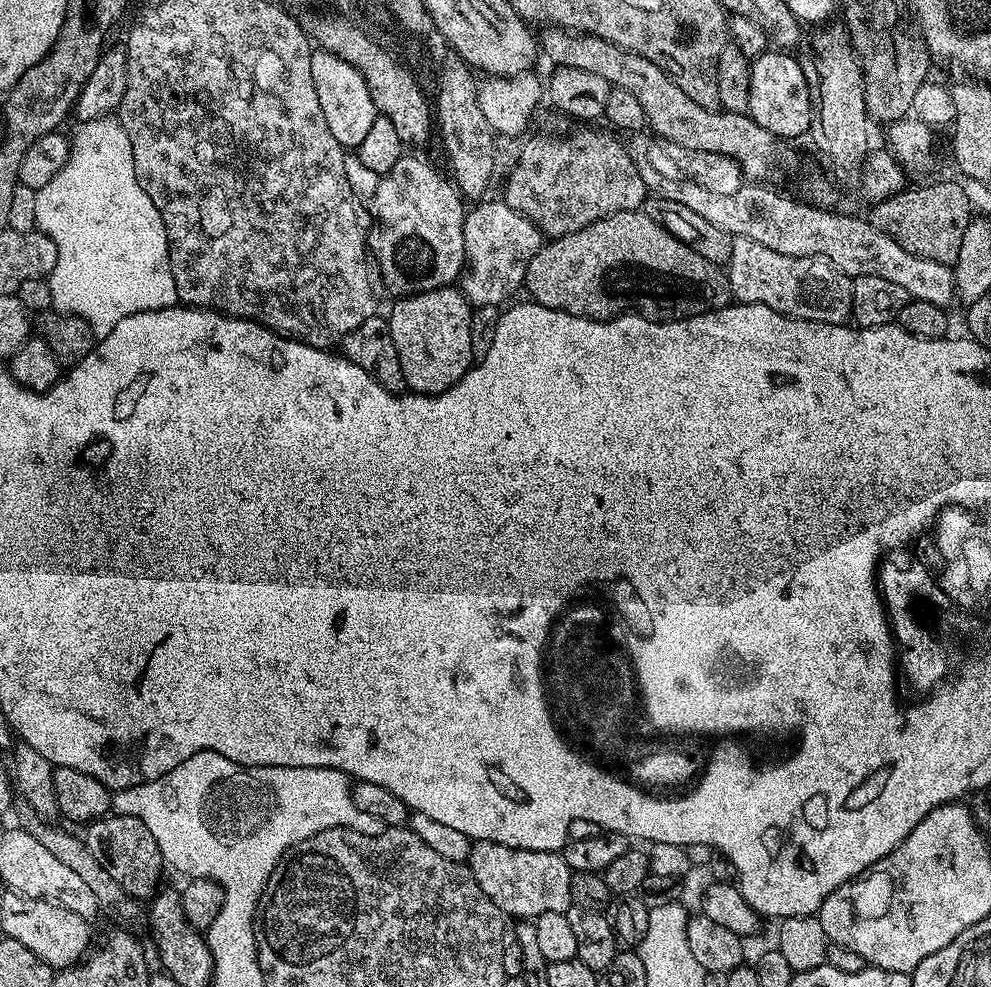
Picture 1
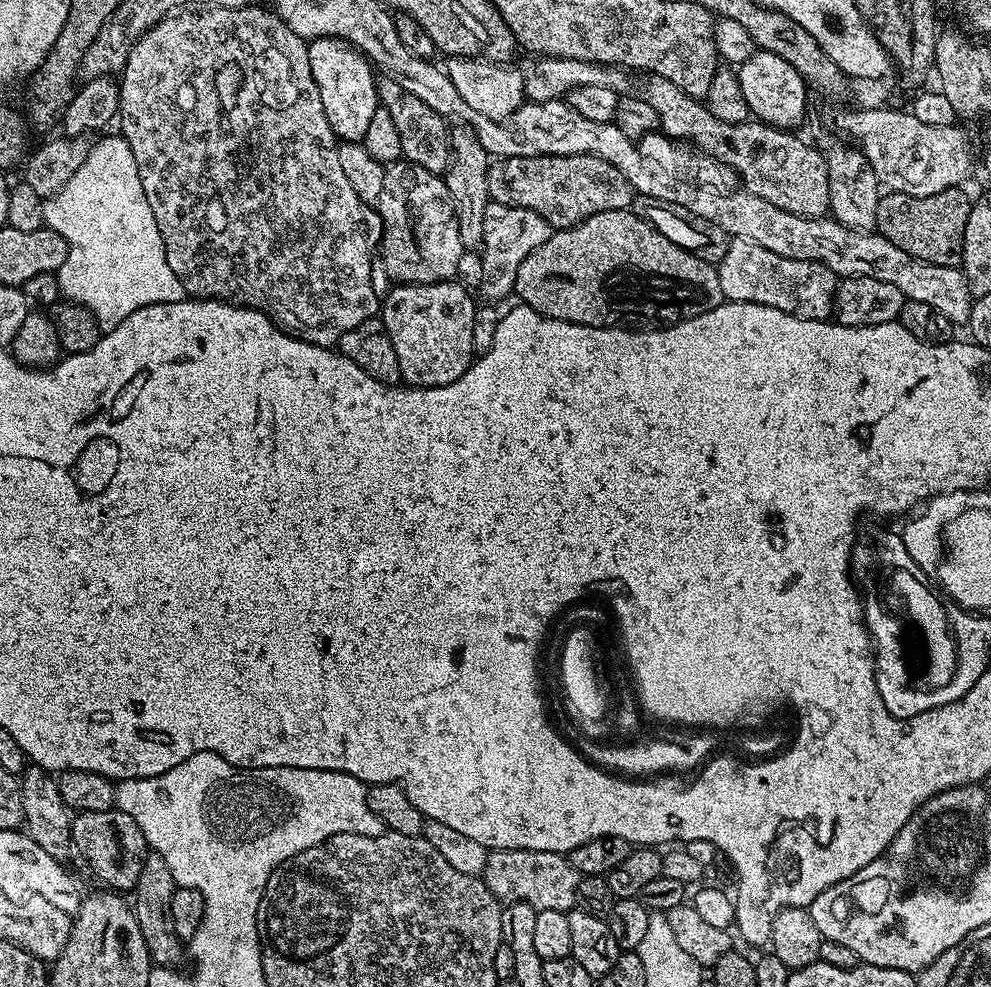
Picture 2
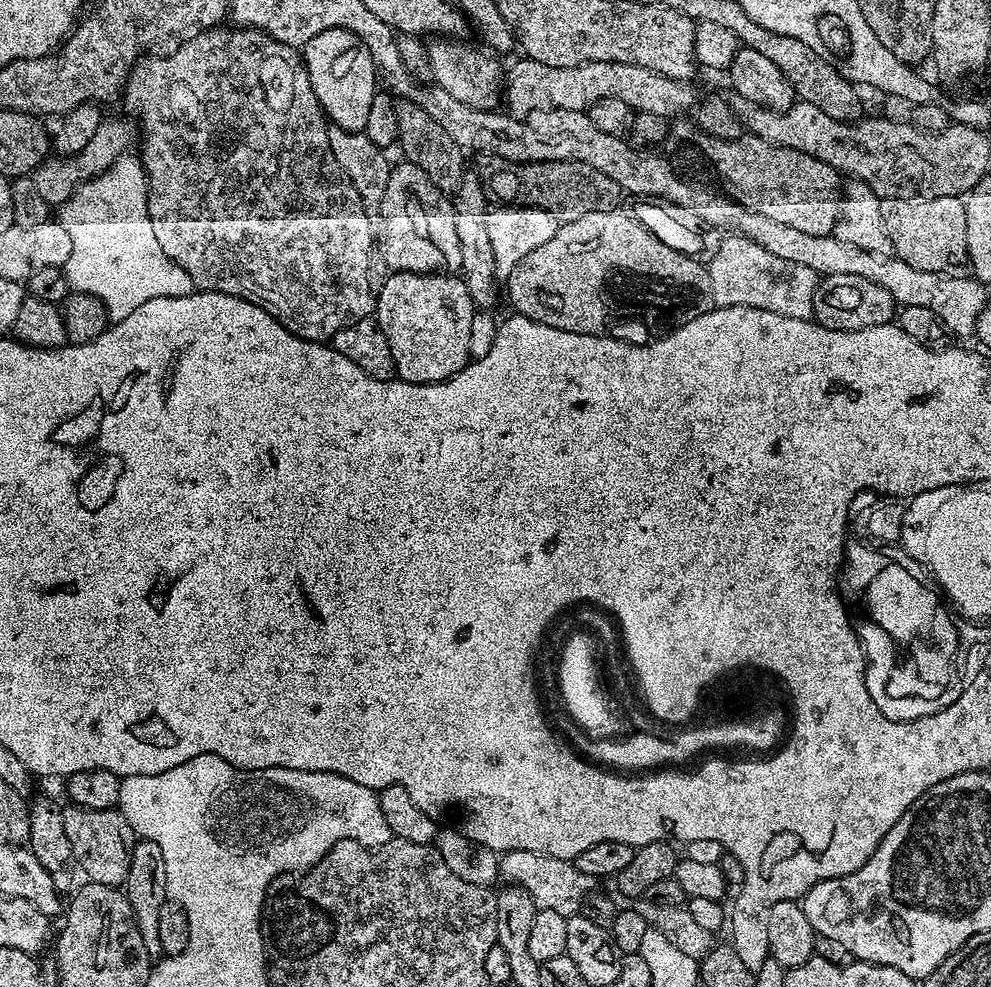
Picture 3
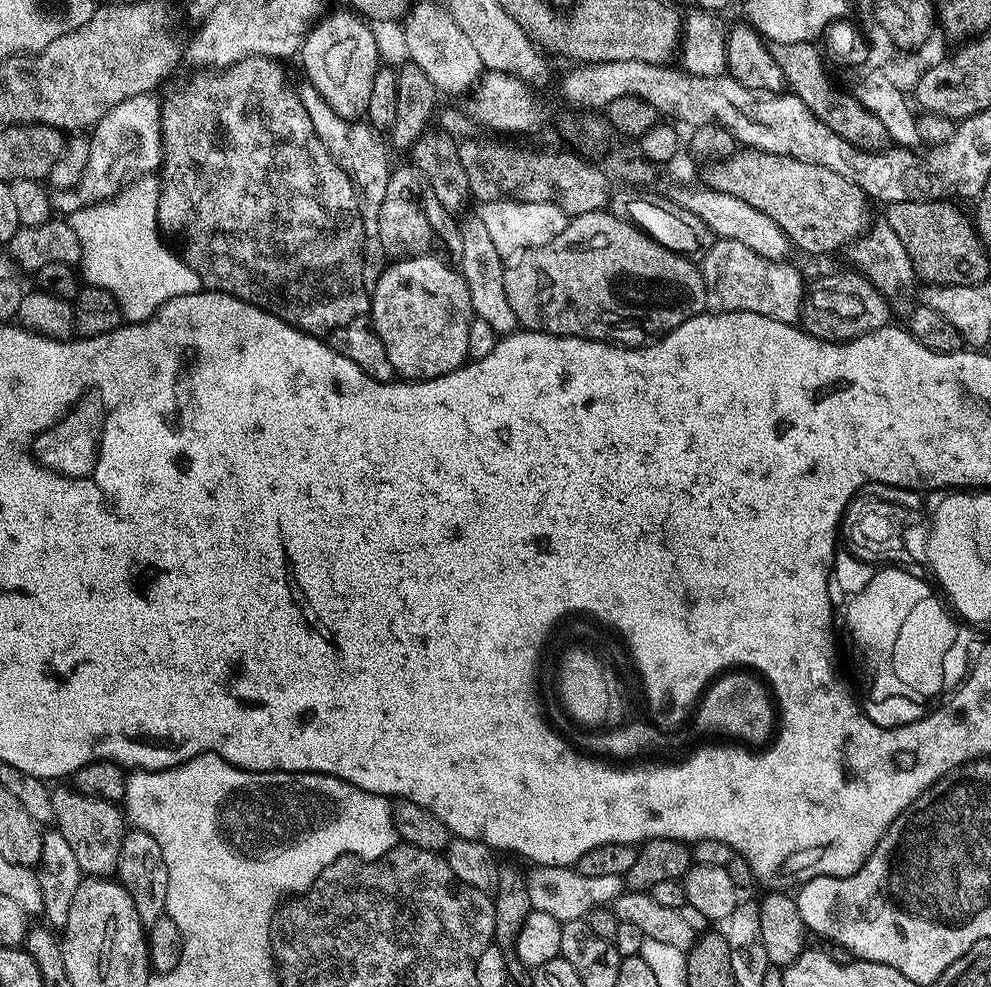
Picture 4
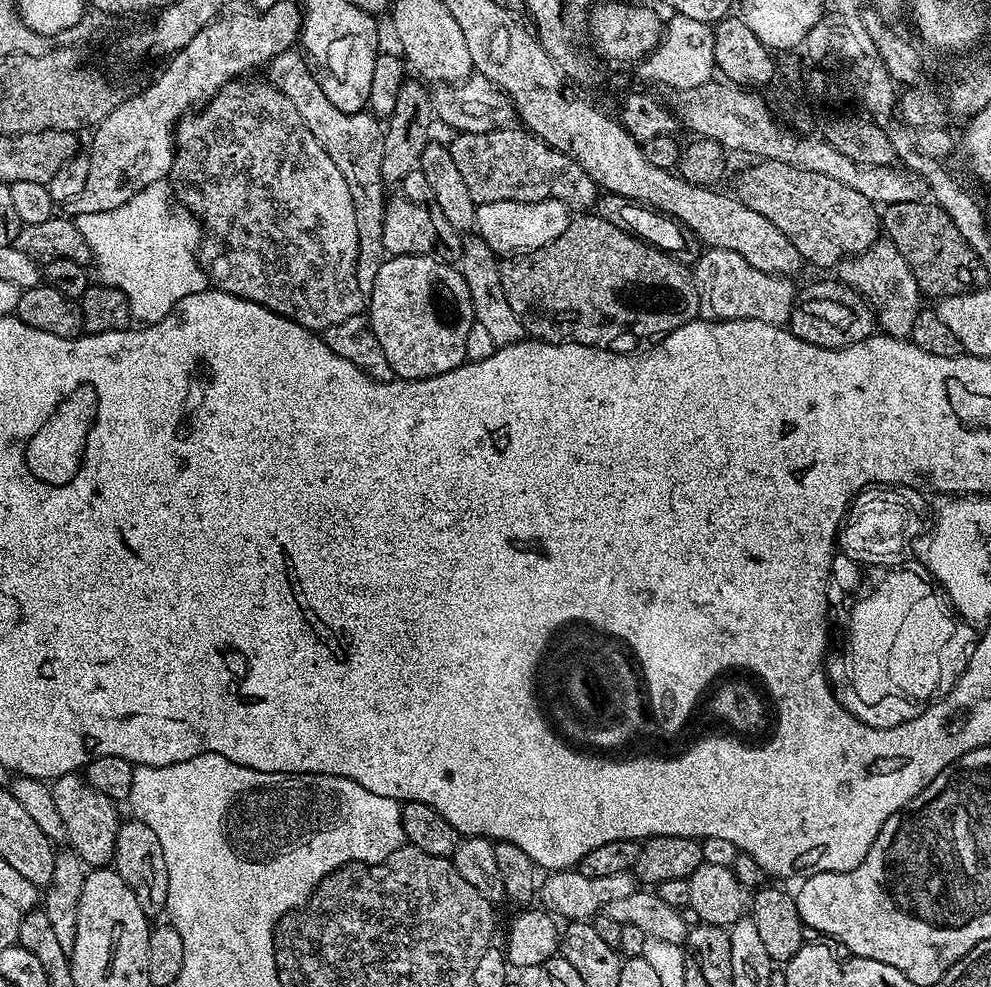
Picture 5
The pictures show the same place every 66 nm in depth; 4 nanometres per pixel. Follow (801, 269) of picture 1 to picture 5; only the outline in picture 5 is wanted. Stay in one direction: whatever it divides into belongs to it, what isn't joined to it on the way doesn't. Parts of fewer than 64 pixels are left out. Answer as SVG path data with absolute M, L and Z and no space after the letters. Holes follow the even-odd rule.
M708 248L705 256L694 264L694 279L696 287L700 289L699 315L705 320L757 320L758 322L770 322L771 324L787 325L792 305L797 303L798 288L791 284L791 279L780 274L763 272L750 262L746 262L734 250L725 248Z

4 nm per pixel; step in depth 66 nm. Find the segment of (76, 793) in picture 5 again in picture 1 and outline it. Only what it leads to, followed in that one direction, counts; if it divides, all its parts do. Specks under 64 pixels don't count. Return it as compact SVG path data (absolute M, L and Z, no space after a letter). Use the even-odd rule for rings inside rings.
M109 814L100 820L93 820L85 832L88 833L83 833L82 839L88 845L90 854L94 854L102 870L106 870L106 874L122 886L126 895L144 902L157 891L161 883L160 868L165 867L164 859L158 850L158 842L154 842L150 830L146 830L138 818Z

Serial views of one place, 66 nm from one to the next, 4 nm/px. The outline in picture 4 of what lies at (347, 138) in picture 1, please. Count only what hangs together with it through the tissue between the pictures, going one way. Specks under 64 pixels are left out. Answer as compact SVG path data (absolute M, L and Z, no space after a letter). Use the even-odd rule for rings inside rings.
M348 12L325 15L304 40L298 60L304 63L307 83L313 84L318 94L326 98L334 114L347 120L363 121L368 115L374 74L382 67L382 60L376 36L367 28L369 25L359 15Z

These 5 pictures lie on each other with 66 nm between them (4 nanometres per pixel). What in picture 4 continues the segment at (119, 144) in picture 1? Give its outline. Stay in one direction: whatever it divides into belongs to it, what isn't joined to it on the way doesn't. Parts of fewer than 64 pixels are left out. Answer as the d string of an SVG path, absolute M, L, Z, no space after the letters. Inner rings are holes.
M144 174L125 183L115 196L92 203L70 218L80 243L78 268L83 279L91 287L110 293L120 303L123 319L128 322L147 320L167 300L194 294L202 288L198 274L163 244L156 222L159 197L157 177Z

